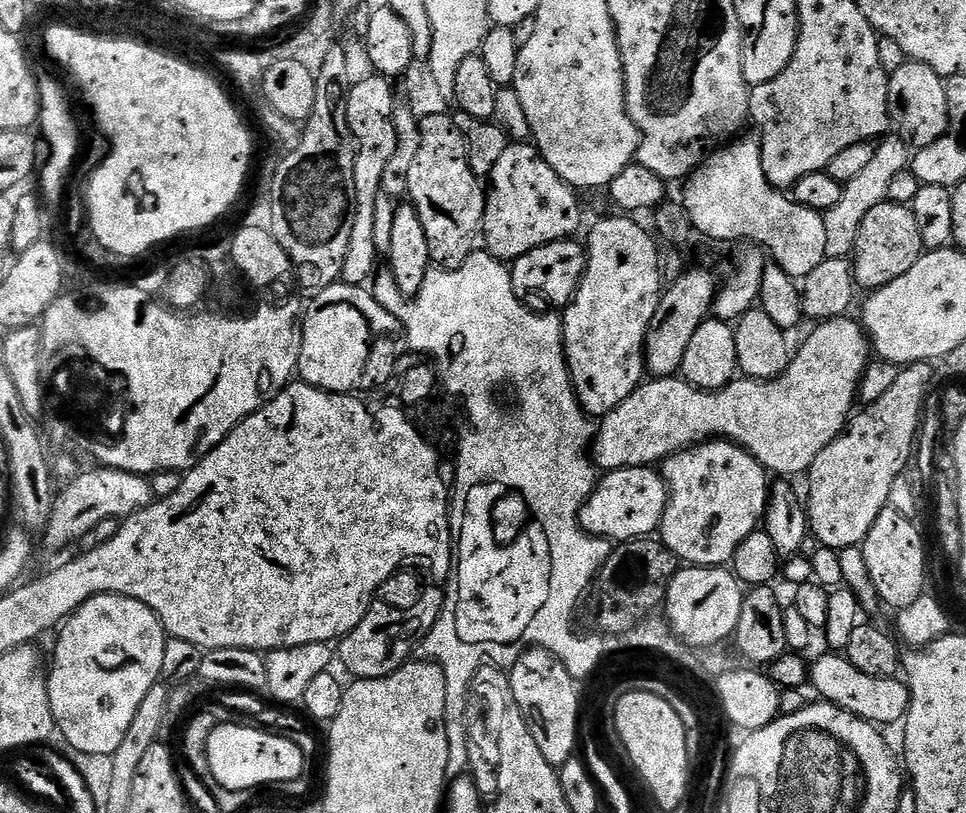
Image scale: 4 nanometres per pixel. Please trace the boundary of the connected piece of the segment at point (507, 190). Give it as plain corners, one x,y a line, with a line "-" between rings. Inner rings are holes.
509,143
506,154
502,154
502,158
498,158
498,166
494,166
490,183
492,189
489,187
486,192
482,236
486,241
487,251
491,252
497,260
511,262
538,246
546,246
550,242
567,240
577,235
576,231
580,228
580,200
576,197
579,196
577,189
566,183
544,161
540,149
531,143

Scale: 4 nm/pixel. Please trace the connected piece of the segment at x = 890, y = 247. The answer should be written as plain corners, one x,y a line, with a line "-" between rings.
885,202
874,206
862,218
862,226
858,230
858,238
854,249
854,271
856,283
861,289
875,290
894,282
894,278
902,278
914,262
923,256
926,249
922,242
922,234
918,230
918,222
914,222
914,214
907,204

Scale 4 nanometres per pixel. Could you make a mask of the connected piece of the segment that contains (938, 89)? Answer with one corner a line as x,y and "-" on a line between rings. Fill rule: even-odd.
904,62
901,68
891,69
888,78
888,118
905,144
919,150
938,142
948,128
947,89
945,77
925,64

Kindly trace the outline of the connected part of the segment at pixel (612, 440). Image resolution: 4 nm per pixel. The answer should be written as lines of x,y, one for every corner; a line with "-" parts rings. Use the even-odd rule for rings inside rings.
839,316
836,320
817,323
813,328
816,329
805,338
804,345
795,349
788,369
771,383
737,378
716,392
695,388
683,378
652,378
641,384
630,398
599,421
590,449
597,469
606,473
619,468
656,466
676,452
719,438
746,449
769,473
777,472
780,475
777,477
792,478
788,476
807,473
814,458
818,458
818,454
822,454
822,450
826,450
826,446
830,446
830,442
847,428
858,404
860,379
870,363
870,340
857,321
855,324
852,318
-
768,400
772,404
780,403
784,416
768,416

